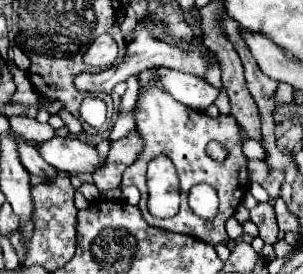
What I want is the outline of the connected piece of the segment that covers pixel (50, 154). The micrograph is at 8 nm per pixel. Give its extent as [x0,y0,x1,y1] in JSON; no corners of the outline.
[38,137,106,175]

